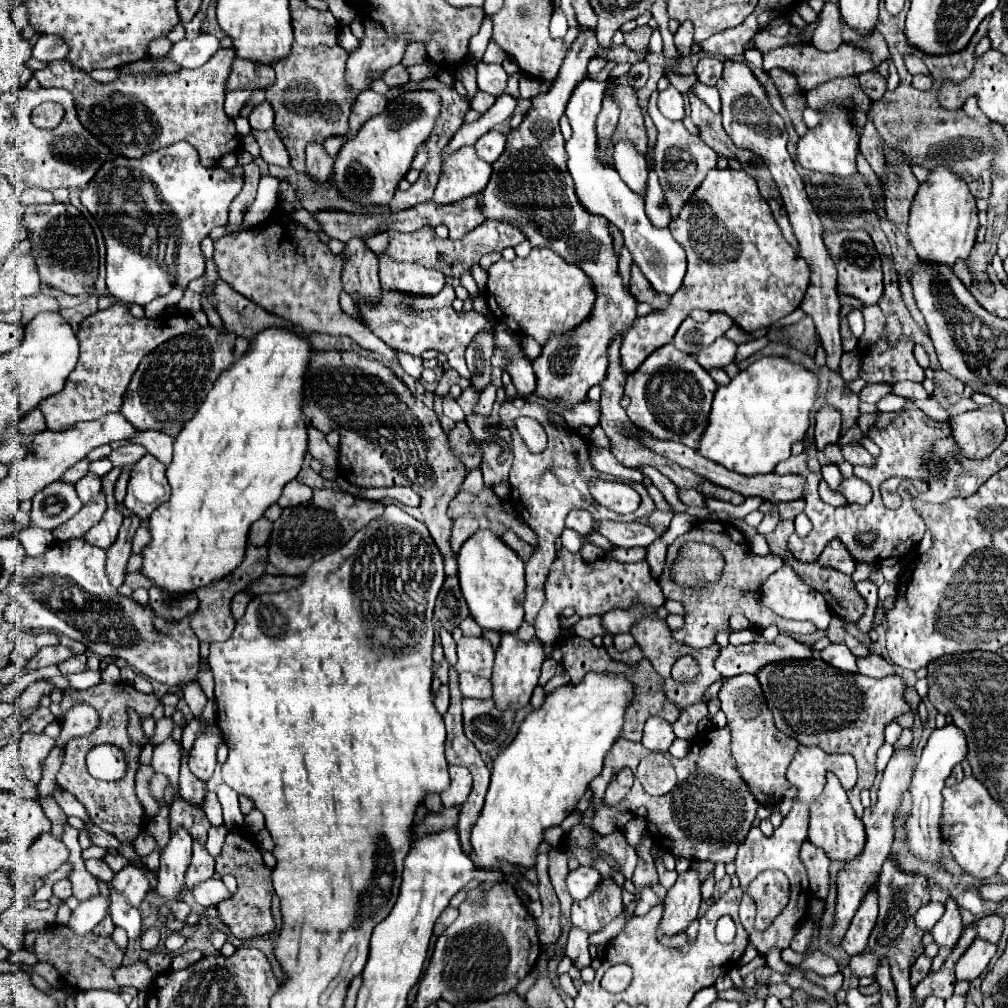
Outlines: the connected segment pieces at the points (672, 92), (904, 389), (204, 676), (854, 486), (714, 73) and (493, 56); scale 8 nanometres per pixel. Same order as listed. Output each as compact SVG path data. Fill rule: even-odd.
M668 86L658 96L658 108L668 120L682 120L684 118L684 96L674 86Z
M898 382L898 384L894 384L894 394L910 398L910 400L924 400L924 398L928 398L928 392L918 382Z
M200 660L198 682L200 682L202 690L206 692L206 696L208 696L208 698L214 698L214 678L212 678L212 670L210 670L210 666L208 666L206 660Z
M844 478L840 492L848 502L858 502L858 504L868 504L872 498L870 486L860 478Z
M710 56L700 58L700 62L696 66L696 76L702 84L716 86L718 78L722 76L722 62L718 58L710 58Z
M490 40L490 44L488 44L488 48L486 48L486 54L484 54L484 58L482 58L482 62L486 62L486 64L490 64L490 62L494 62L494 64L500 64L502 60L504 60L504 50L502 48L498 48L498 44L494 44L492 40Z

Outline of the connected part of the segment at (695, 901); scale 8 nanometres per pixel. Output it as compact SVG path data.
M688 870L678 876L676 884L668 890L664 898L664 918L662 918L664 934L686 930L688 924L698 916L698 908L702 900L700 890L702 890L702 882L698 872Z

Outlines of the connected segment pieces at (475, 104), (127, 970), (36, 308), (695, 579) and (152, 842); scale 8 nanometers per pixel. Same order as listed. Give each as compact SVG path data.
M478 92L478 94L472 98L470 106L482 114L482 112L486 112L486 110L494 104L494 100L496 100L496 98L490 96L490 94L486 94L486 92Z
M138 960L134 964L128 964L128 966L120 966L116 972L114 972L114 978L116 982L124 988L124 986L134 986L138 990L148 990L150 984L154 982L156 974L150 972L148 964L144 960Z
M36 294L30 298L24 298L22 302L22 310L24 310L24 318L22 322L28 324L36 314L40 312L50 312L50 310L58 310L58 302L46 294Z
M686 542L673 564L672 579L679 584L696 586L700 582L718 582L724 570L724 558L718 548L700 542Z
M144 830L144 832L140 832L138 838L134 840L134 848L138 850L140 856L146 856L146 854L150 854L150 852L156 850L156 838L154 838L150 832Z

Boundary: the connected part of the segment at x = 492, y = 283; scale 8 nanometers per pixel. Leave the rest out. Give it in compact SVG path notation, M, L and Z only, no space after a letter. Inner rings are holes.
M532 248L526 258L512 262L502 258L488 268L486 302L498 322L504 322L512 332L532 336L542 346L550 336L578 326L590 314L594 288L578 266L564 262L550 248ZM492 296L496 306L492 306Z

